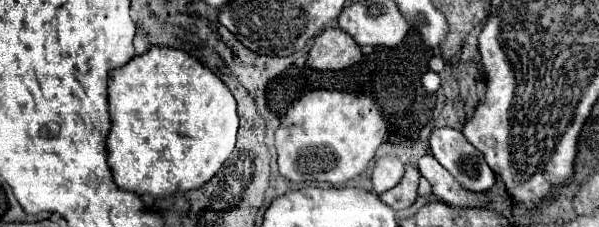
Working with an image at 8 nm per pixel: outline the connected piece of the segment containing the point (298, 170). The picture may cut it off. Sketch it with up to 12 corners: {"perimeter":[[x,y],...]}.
{"perimeter":[[315,89],[275,131],[279,173],[335,187],[387,141],[375,101]]}

